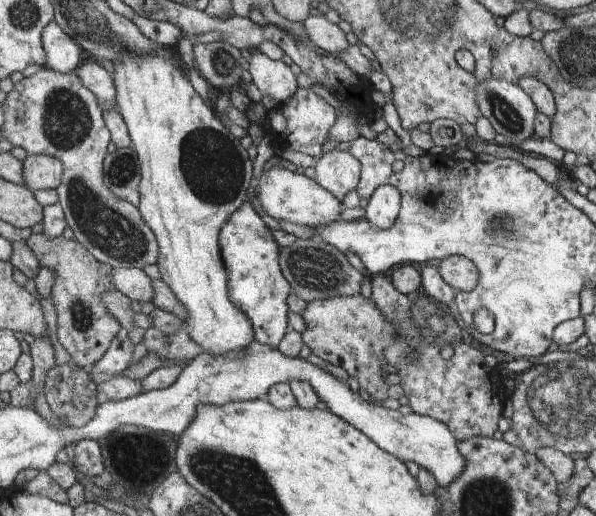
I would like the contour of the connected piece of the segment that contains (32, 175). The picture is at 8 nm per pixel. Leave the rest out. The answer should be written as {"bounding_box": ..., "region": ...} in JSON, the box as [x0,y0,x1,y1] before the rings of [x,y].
{"bounding_box":[22,155,63,189],"region":[[[28,155],[22,161],[23,179],[28,189],[56,189],[63,178],[63,165],[57,157],[45,155]]]}

